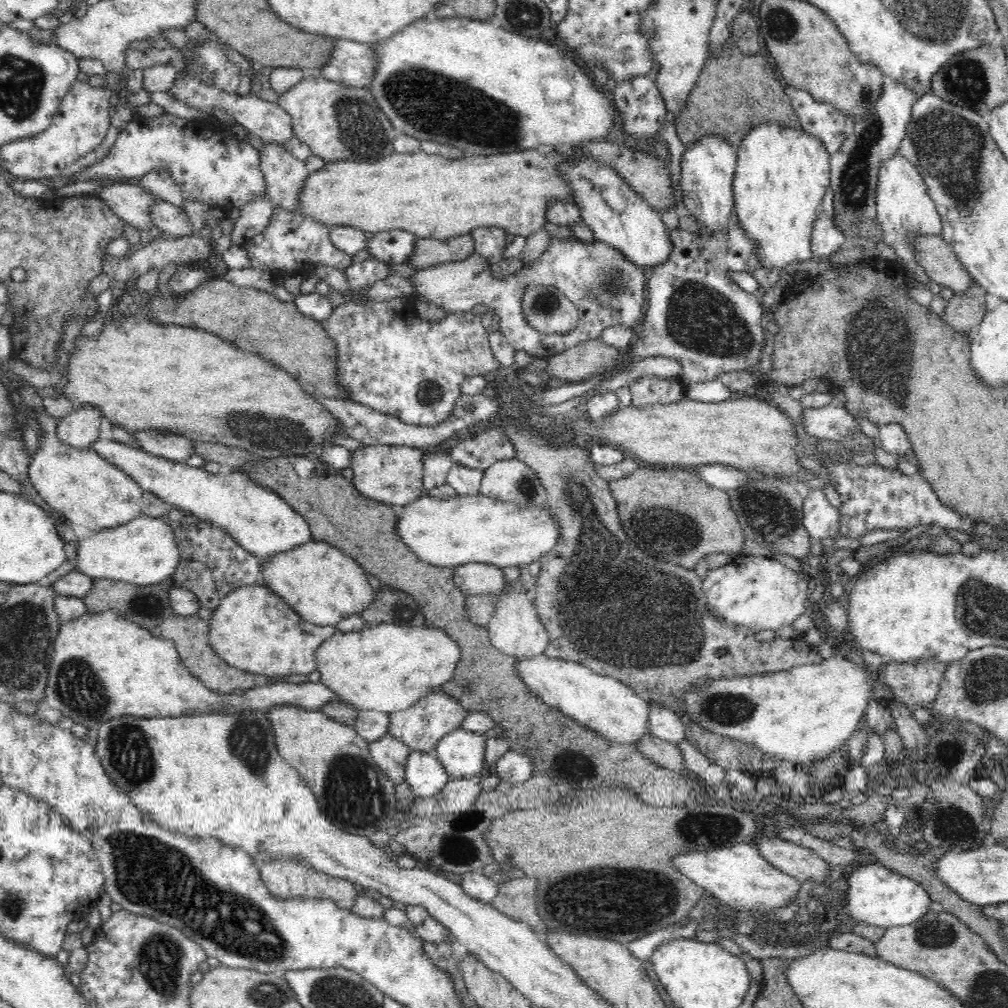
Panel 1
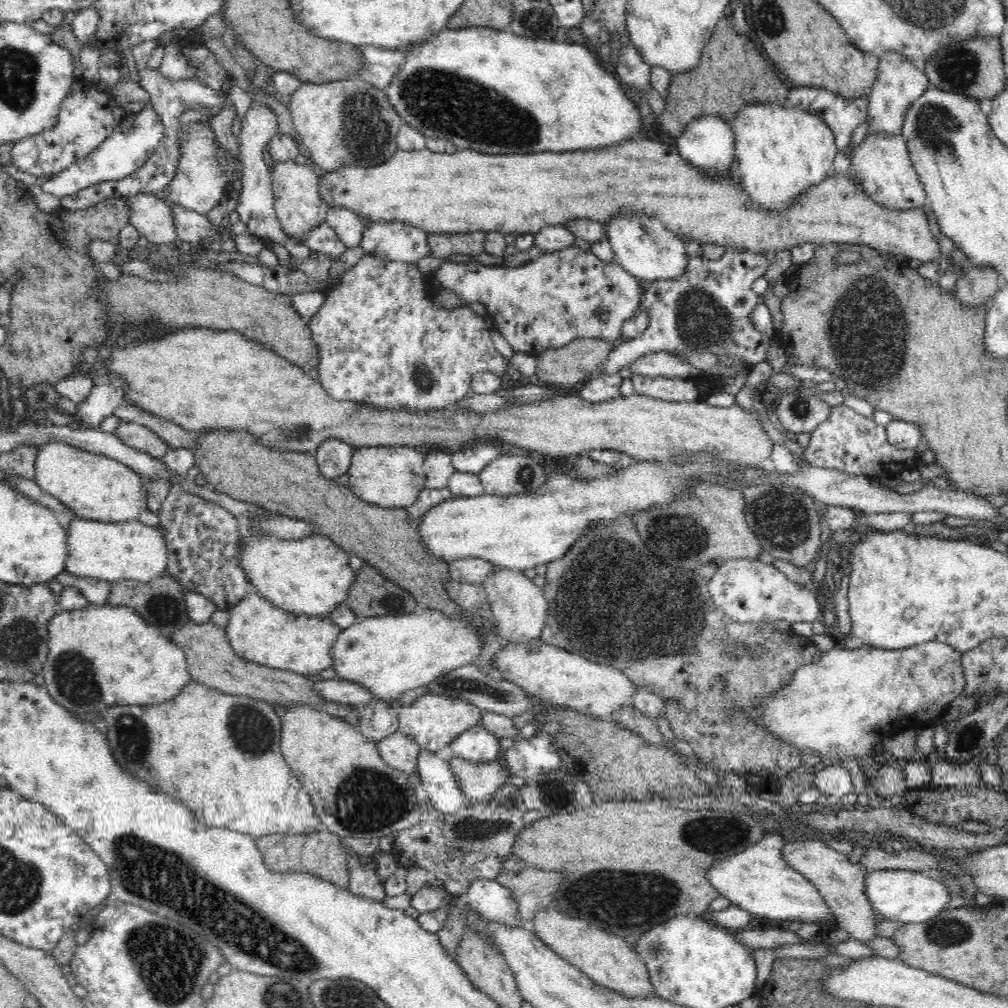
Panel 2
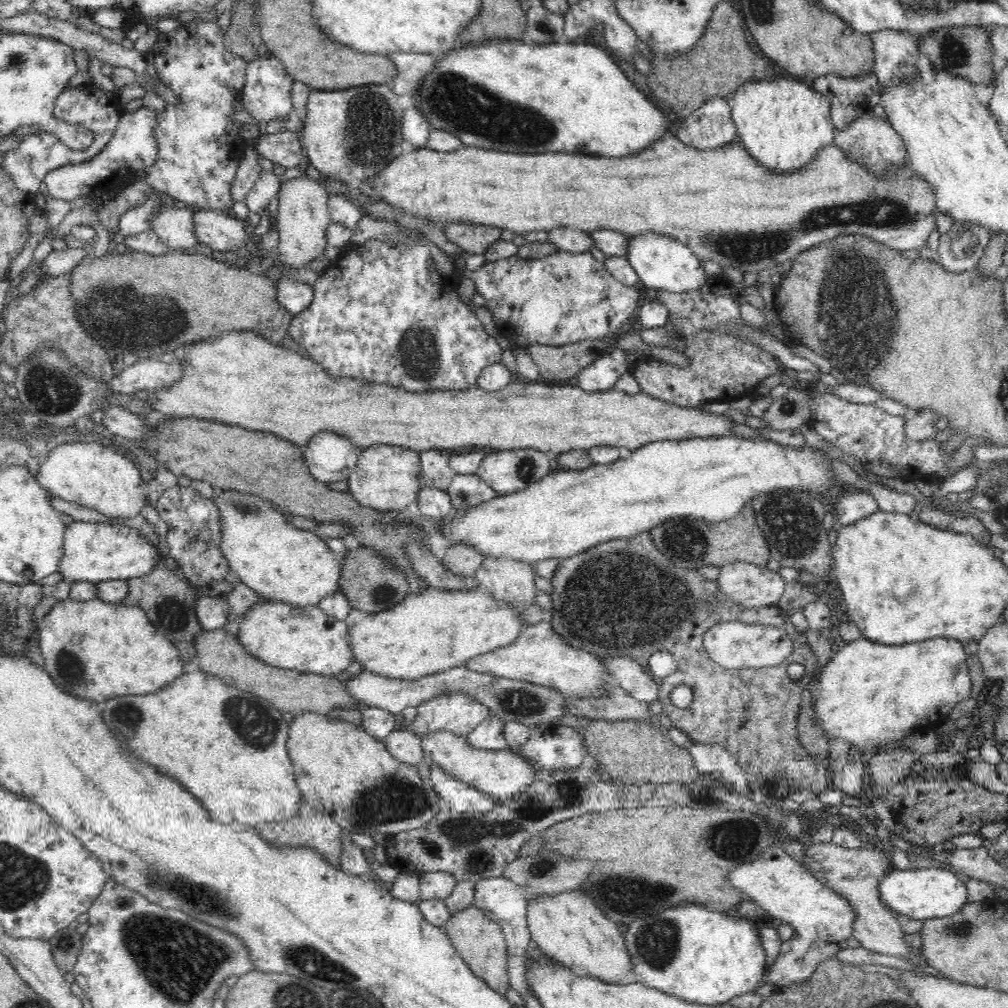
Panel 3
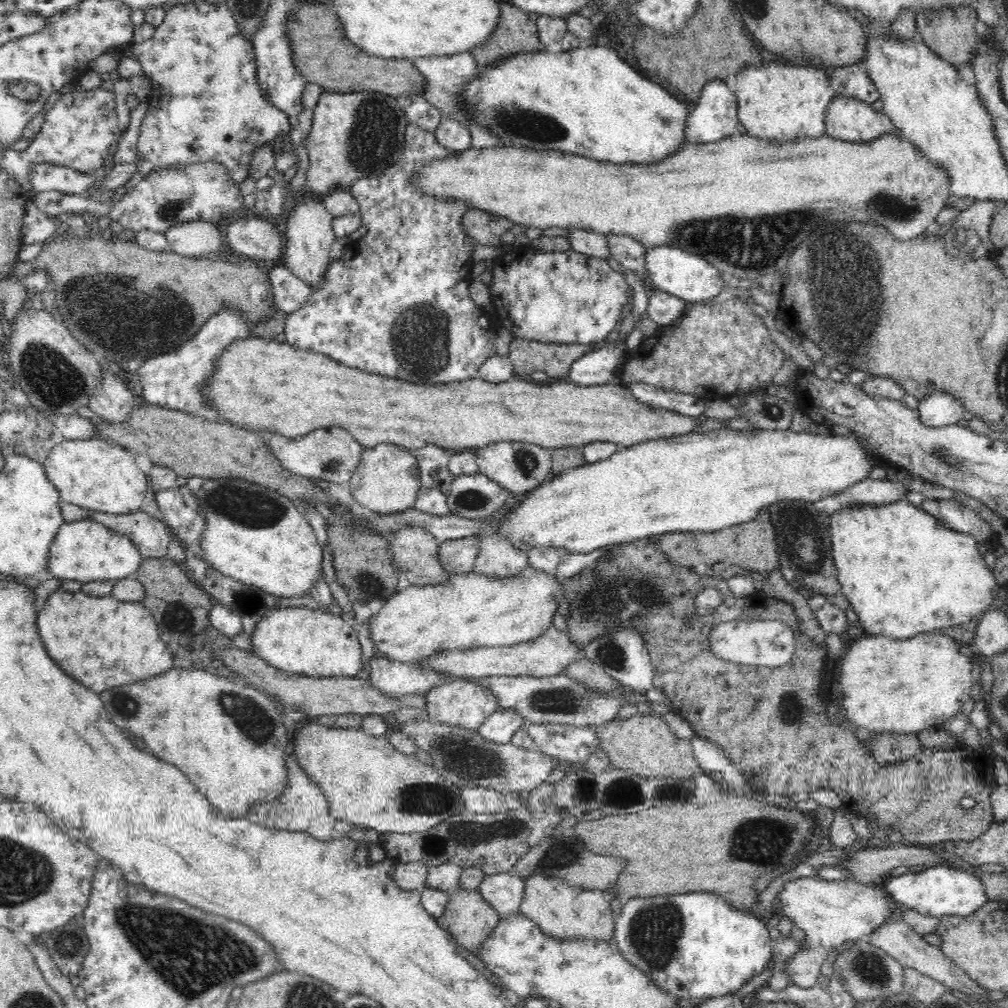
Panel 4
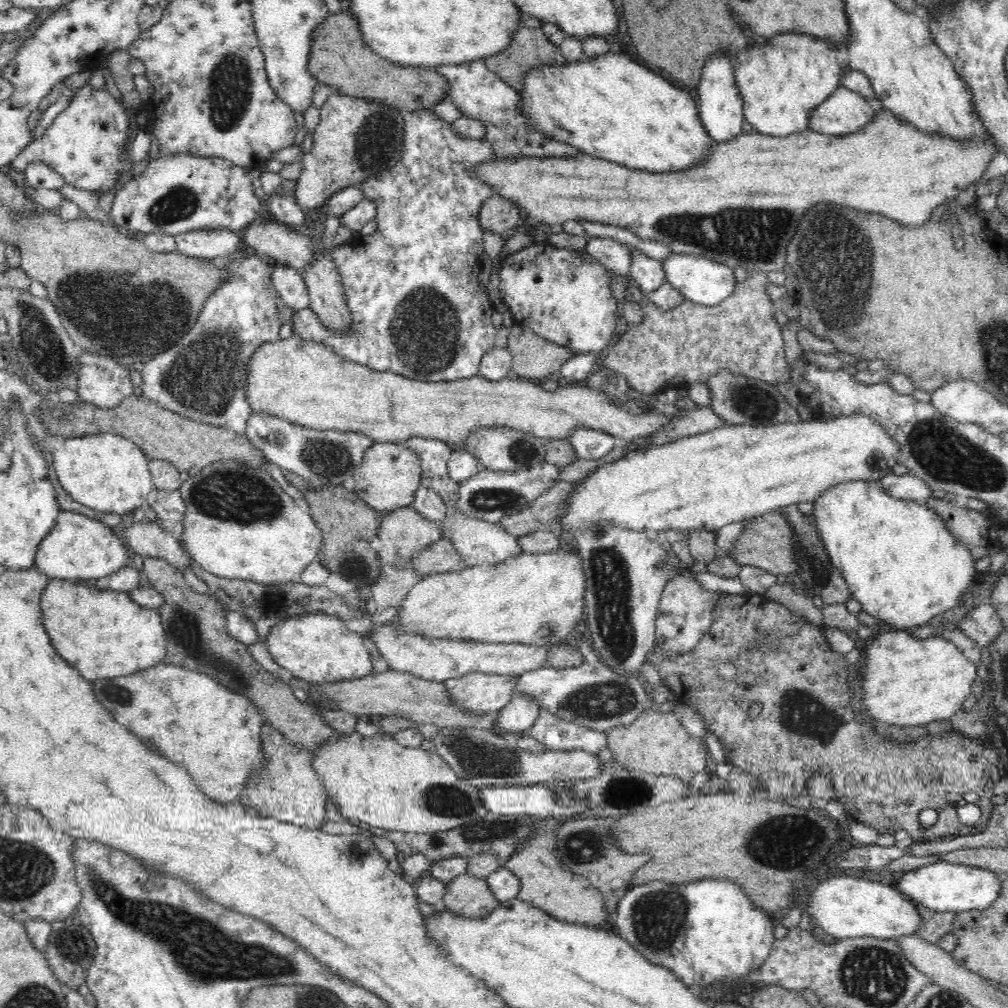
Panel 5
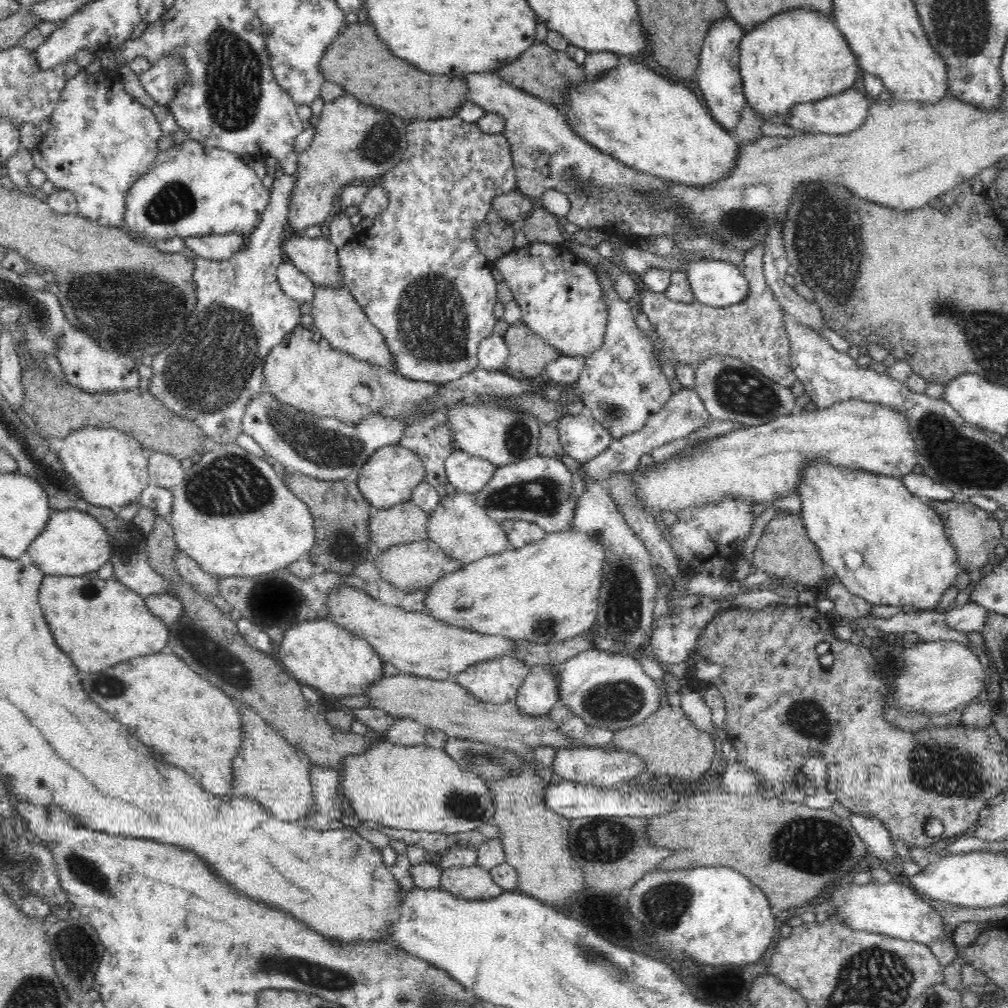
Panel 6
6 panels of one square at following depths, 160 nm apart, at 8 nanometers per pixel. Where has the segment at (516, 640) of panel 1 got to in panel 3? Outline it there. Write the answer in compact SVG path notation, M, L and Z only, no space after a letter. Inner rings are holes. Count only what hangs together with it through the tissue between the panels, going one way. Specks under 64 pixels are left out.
M487 556L482 561L474 577L479 586L486 587L496 599L504 599L522 609L522 617L528 626L548 618L548 614L536 603L537 590L534 585L535 568L522 559Z

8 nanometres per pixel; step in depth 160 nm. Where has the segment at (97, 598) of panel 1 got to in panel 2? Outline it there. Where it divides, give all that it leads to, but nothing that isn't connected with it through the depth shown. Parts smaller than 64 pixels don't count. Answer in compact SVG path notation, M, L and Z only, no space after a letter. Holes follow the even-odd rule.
M164 574L148 582L132 580L112 582L112 592L110 592L106 603L112 607L130 606L136 609L150 626L157 628L168 640L172 641L172 636L176 632L193 622L188 615L188 607L186 607L186 599L184 599L186 594L187 590L180 581Z

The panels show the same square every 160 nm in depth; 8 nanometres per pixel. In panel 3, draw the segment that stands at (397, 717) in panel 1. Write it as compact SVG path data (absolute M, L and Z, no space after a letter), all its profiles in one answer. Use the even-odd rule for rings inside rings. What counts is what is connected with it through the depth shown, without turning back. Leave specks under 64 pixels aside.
M451 692L448 694L438 694L434 698L421 702L416 707L416 716L410 725L405 725L408 731L420 736L432 731L446 730L467 736L481 722L490 717L490 707L482 704L478 699L461 692Z

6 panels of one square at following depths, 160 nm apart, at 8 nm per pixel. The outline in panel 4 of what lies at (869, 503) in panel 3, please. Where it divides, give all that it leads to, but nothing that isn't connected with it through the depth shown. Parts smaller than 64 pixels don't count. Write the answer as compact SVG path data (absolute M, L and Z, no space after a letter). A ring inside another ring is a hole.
M867 478L848 486L844 492L813 502L814 508L825 512L828 516L840 510L844 505L852 503L892 503L906 497L908 488L902 482L890 480L872 480Z

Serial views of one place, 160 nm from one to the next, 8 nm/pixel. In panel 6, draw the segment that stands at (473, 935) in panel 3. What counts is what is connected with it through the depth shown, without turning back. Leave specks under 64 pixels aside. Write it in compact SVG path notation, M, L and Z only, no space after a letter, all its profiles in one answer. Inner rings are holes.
M450 866L441 870L441 888L457 898L490 899L503 894L491 873L482 866Z

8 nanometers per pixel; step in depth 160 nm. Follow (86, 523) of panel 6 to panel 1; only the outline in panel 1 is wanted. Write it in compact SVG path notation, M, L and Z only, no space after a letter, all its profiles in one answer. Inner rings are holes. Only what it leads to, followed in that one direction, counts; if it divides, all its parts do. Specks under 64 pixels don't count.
M140 514L126 524L79 537L75 569L93 579L112 579L148 586L166 581L174 572L179 550L170 526L161 518Z

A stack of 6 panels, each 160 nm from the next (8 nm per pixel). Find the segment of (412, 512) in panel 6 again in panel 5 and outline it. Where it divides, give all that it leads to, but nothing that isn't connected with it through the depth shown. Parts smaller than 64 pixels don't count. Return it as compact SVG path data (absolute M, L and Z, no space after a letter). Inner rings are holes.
M411 505L395 508L386 512L386 517L380 519L377 537L380 538L379 556L382 561L386 561L397 567L406 568L412 555L430 546L433 542L440 540L441 528L436 521L430 521L422 516Z

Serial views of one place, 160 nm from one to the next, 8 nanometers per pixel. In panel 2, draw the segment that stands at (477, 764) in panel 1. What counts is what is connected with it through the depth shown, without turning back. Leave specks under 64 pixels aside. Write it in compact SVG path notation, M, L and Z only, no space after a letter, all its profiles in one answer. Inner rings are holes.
M474 726L460 734L449 746L456 757L464 757L474 762L496 760L502 755L501 738L484 726Z

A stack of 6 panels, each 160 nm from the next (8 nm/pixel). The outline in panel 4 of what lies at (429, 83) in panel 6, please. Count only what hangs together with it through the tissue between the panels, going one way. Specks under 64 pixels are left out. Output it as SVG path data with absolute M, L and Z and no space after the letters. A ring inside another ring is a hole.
M310 4L306 10L296 10L294 22L286 25L293 40L296 69L309 83L319 84L328 93L378 92L394 98L424 93L426 77L416 65L408 60L384 60L365 54L348 39L338 11L332 6Z

